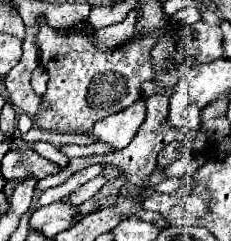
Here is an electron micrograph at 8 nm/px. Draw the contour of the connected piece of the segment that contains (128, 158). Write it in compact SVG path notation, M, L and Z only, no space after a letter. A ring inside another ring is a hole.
M154 94L154 96L148 96L146 98L146 120L142 122L142 126L138 128L134 140L122 150L122 152L114 152L114 154L104 154L104 156L91 156L91 157L78 157L70 159L69 165L62 169L59 174L46 177L38 180L36 189L45 191L48 188L56 187L64 183L74 173L89 167L93 164L101 163L104 165L115 165L122 168L122 172L128 176L128 182L124 184L124 188L120 192L126 192L126 194L132 194L132 190L146 182L146 174L150 174L154 168L156 168L156 156L158 152L170 144L172 140L186 140L186 134L182 130L176 130L176 128L162 128L162 120L166 120L166 112L168 112L168 96L164 94Z

